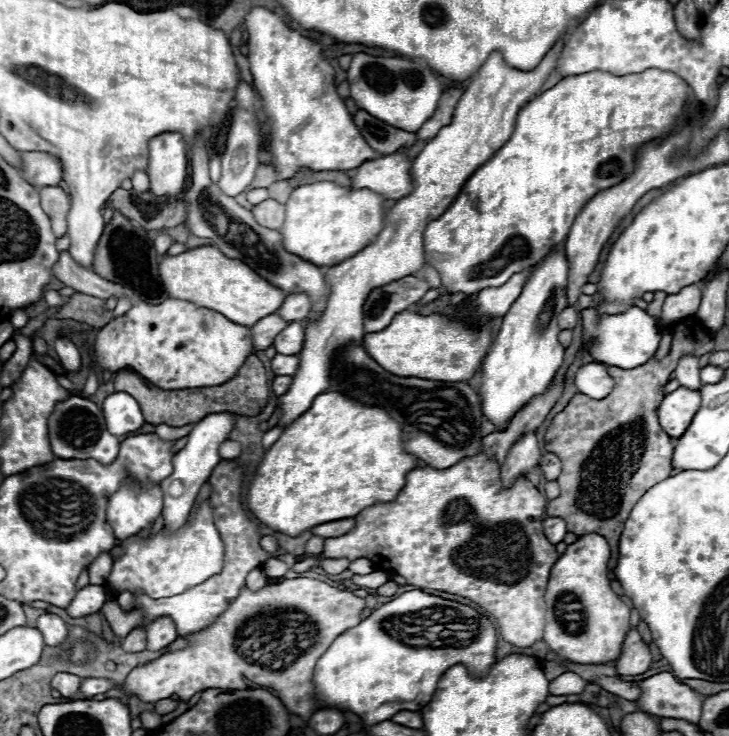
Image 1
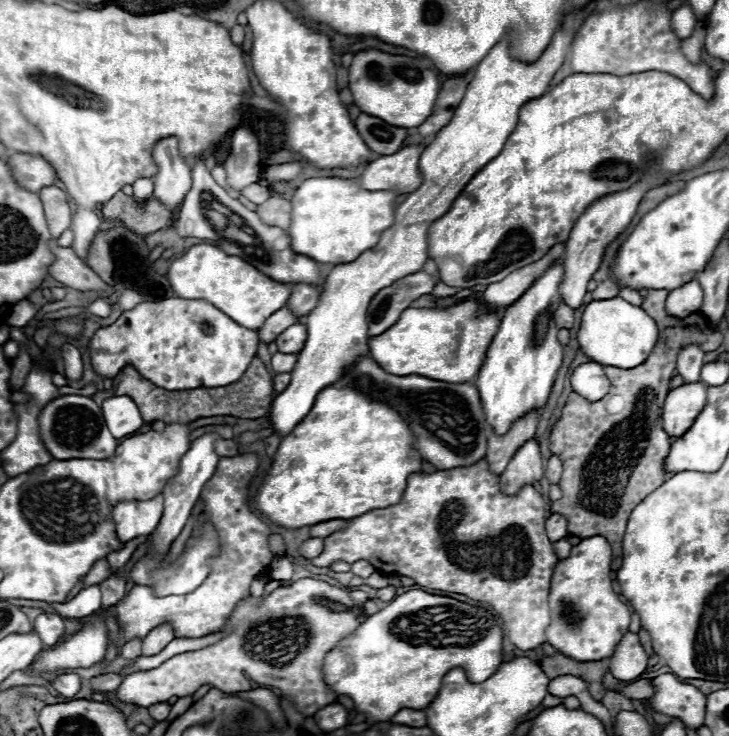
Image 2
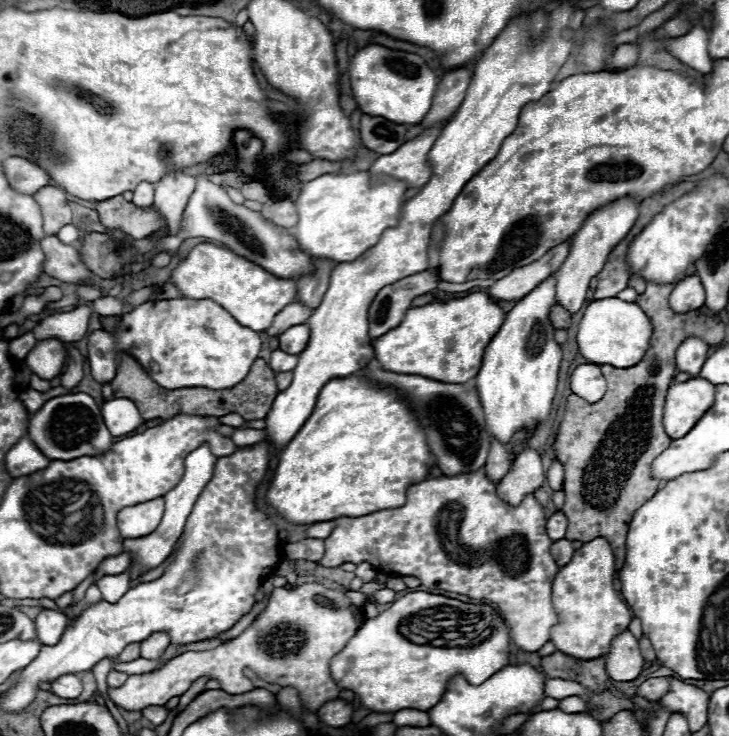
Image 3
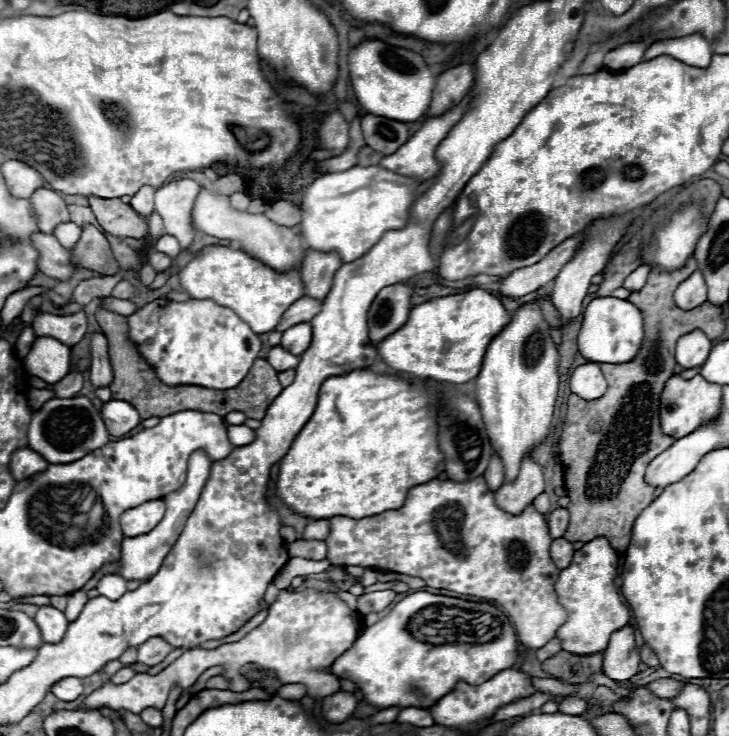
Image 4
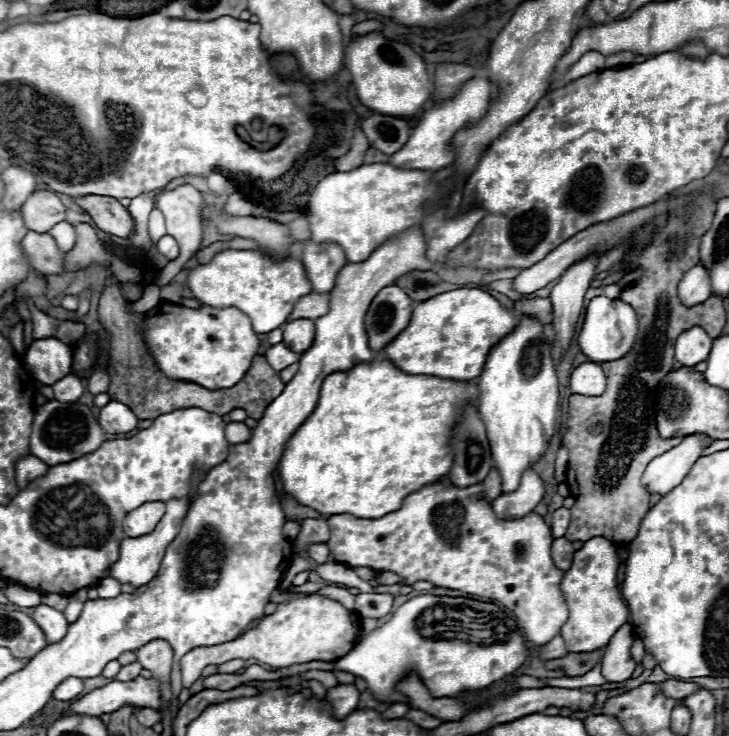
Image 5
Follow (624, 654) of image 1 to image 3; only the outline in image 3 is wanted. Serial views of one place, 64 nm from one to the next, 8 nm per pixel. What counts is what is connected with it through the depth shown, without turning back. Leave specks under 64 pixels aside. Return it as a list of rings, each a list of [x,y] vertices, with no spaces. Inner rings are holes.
[[[624,630],[618,634],[612,644],[606,658],[606,672],[616,682],[628,682],[634,680],[644,666],[644,658],[638,650],[638,640],[632,636],[630,630]]]

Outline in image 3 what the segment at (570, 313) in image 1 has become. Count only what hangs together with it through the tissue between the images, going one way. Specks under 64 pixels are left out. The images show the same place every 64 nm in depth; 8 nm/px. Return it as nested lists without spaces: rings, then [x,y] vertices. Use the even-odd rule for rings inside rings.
[[[558,304],[550,308],[548,318],[554,324],[554,328],[568,328],[568,324],[570,324],[570,314],[562,306],[558,306]]]

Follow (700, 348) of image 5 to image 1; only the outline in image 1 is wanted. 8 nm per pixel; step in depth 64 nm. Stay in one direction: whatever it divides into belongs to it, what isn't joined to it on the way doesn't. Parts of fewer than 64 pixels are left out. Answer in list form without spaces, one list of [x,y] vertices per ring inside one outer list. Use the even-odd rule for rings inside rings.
[[[682,356],[682,360],[678,362],[678,368],[674,372],[674,378],[680,382],[680,386],[698,390],[702,386],[700,380],[698,380],[698,376],[700,376],[698,356]]]

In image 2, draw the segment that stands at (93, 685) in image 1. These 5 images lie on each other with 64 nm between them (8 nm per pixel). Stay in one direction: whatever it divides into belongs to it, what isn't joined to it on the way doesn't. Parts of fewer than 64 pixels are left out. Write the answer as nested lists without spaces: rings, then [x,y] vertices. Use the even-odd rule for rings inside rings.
[[[104,674],[104,676],[92,678],[92,684],[90,686],[92,686],[94,692],[100,692],[100,690],[114,692],[122,684],[122,680],[124,680],[124,676],[120,676],[120,674]]]

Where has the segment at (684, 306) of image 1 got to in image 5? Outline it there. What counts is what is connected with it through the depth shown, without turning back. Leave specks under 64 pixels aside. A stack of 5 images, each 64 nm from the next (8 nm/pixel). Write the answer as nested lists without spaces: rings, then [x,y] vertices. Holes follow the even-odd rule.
[[[696,264],[690,268],[680,284],[678,284],[678,294],[684,304],[700,304],[702,300],[712,296],[712,284],[710,284],[710,272],[706,266]]]

